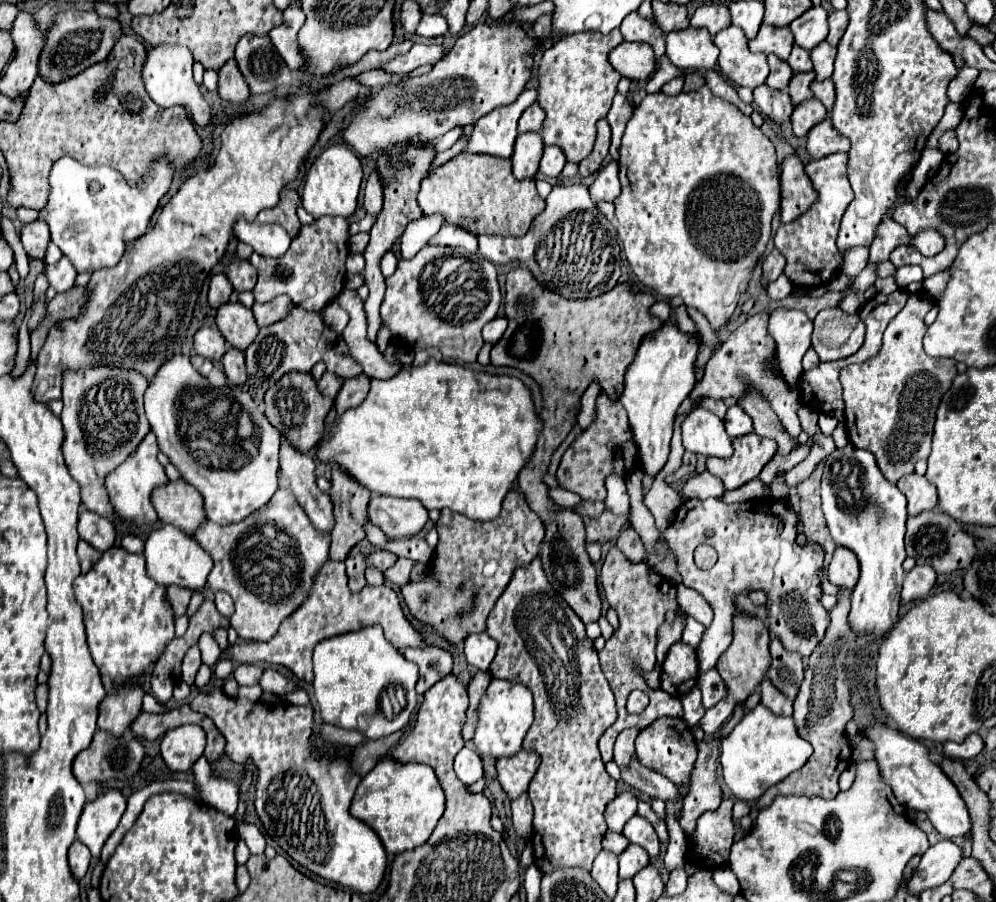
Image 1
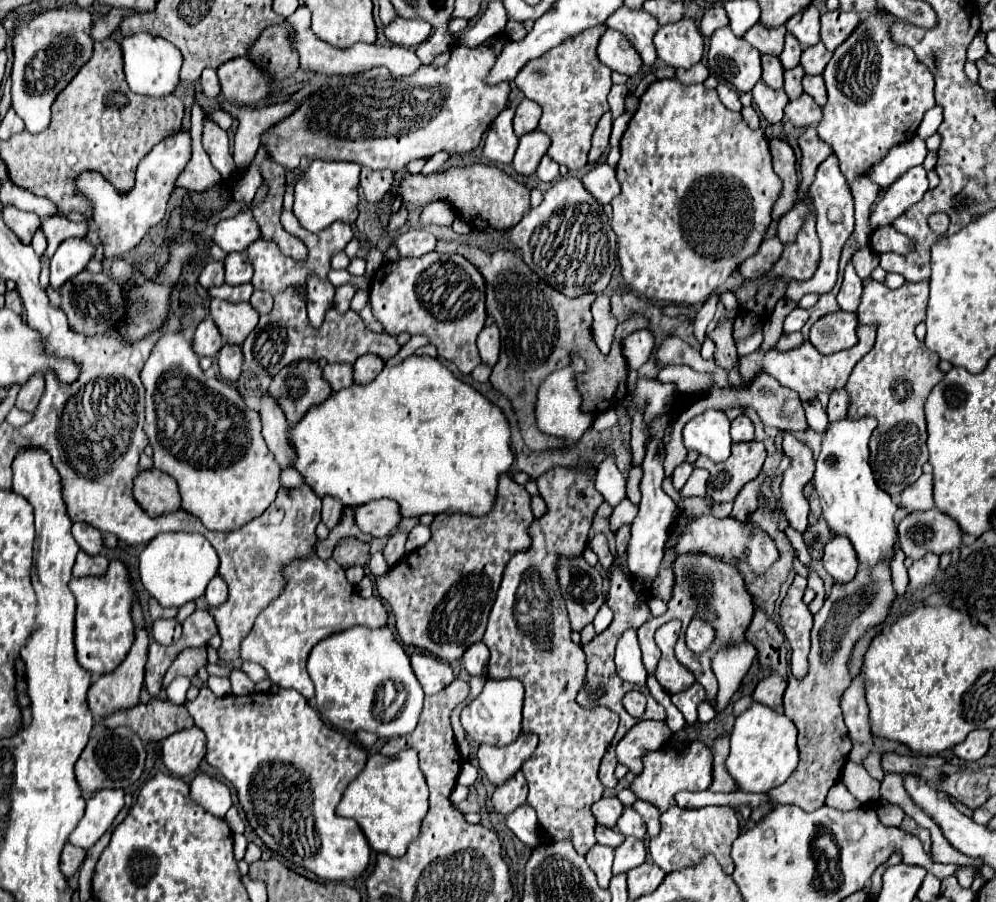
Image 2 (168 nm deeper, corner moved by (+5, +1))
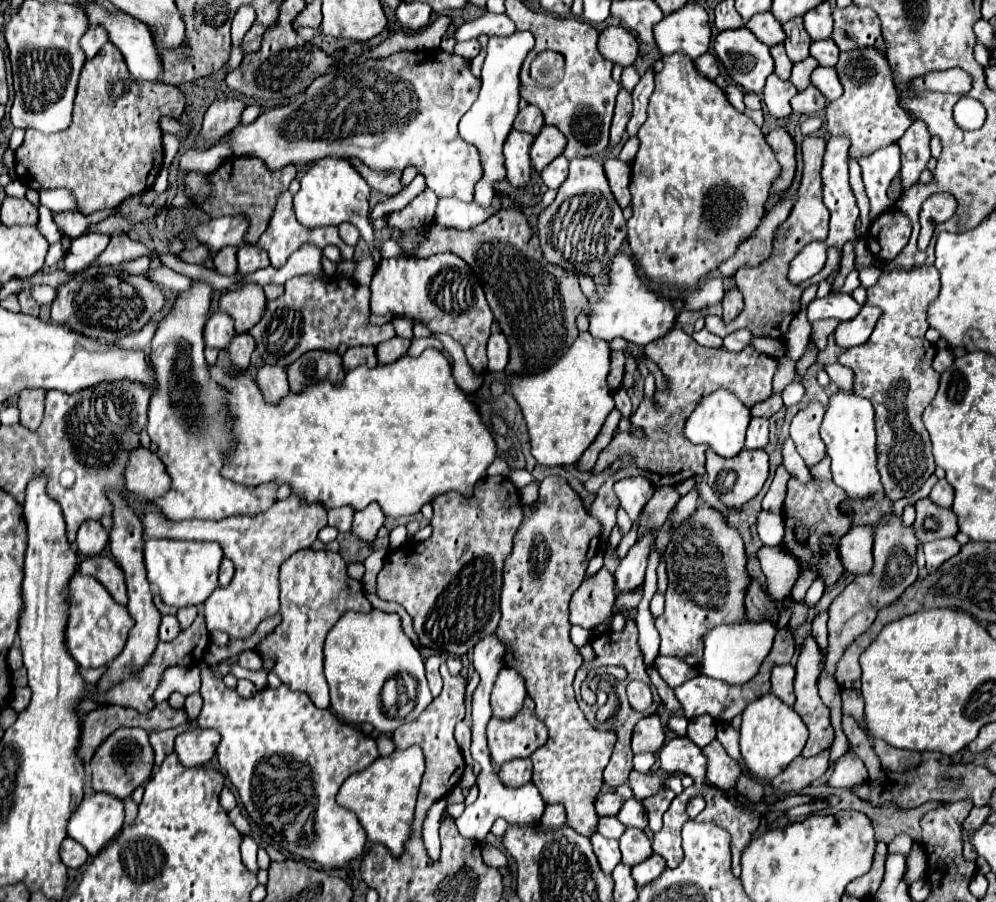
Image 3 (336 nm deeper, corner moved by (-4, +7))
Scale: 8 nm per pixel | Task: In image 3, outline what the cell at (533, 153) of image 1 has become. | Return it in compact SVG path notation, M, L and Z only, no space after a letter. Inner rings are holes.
M544 125L542 131L536 135L532 147L530 147L532 167L536 171L542 171L558 155L562 155L564 147L566 147L566 137L554 125Z

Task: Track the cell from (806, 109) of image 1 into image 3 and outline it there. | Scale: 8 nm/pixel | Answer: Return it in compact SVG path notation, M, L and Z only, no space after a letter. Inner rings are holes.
M810 85L808 89L804 89L792 97L792 109L802 115L814 115L814 113L822 111L824 107L826 107L826 99L814 85Z

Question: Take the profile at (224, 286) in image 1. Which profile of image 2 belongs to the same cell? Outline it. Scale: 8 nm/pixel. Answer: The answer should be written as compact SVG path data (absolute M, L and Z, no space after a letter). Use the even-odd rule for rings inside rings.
M211 261L207 263L207 267L201 271L199 275L199 283L203 289L211 289L211 287L221 287L225 283L223 279L223 263L219 261Z

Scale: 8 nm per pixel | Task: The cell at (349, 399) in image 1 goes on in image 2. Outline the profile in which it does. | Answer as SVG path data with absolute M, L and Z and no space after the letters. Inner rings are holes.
M363 355L353 365L353 375L355 375L353 379L355 379L357 385L365 385L365 383L373 381L375 375L383 371L383 367L385 367L385 363L379 357L375 357L375 355Z

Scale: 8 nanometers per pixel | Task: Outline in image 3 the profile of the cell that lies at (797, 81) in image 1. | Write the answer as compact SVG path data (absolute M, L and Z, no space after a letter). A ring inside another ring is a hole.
M808 57L800 63L794 63L792 67L792 75L790 75L790 81L794 83L794 87L798 91L804 91L808 85L810 85L810 75L812 71L818 67L818 61L814 61L814 57Z

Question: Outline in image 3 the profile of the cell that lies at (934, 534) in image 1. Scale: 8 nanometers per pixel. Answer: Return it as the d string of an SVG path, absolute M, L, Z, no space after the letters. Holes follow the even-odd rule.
M922 499L916 503L914 531L920 543L948 539L958 533L958 521L952 509L944 509L930 499Z

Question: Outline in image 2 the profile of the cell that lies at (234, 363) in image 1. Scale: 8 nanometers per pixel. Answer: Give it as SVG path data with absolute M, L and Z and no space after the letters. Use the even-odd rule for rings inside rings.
M225 345L219 351L219 373L225 381L235 383L241 375L241 365L243 365L243 353L239 345Z

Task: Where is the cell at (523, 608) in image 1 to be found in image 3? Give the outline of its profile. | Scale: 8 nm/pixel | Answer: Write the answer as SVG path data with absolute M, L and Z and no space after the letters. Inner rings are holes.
M546 477L540 483L538 501L530 515L530 519L524 519L518 527L518 533L514 535L514 549L510 557L504 561L504 585L502 585L502 619L498 625L496 635L506 645L506 657L504 665L516 669L524 681L526 691L536 703L538 719L544 721L544 725L550 731L550 737L546 745L542 745L530 759L534 763L532 771L532 783L540 789L540 795L546 803L562 803L566 807L568 825L576 829L578 833L590 837L594 833L594 827L598 825L598 815L594 809L594 799L602 787L602 771L608 765L608 759L612 755L614 747L614 731L598 731L594 729L582 709L576 703L572 681L574 673L582 665L582 655L570 641L570 621L568 621L568 603L572 593L578 589L578 585L584 581L584 571L588 561L596 555L600 545L600 525L594 517L586 513L582 507L580 497L572 491L572 487L566 483L566 479Z

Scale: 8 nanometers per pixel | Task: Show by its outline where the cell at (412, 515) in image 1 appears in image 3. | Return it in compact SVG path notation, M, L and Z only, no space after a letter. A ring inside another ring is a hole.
M370 503L366 509L354 513L350 533L356 535L358 539L362 539L364 543L372 543L376 539L378 529L382 527L382 523L384 523L384 513L380 511L380 507L376 503Z

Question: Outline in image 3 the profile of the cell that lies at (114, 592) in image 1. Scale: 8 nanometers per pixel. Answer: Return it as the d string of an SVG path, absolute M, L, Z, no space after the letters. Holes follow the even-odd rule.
M76 573L68 583L68 623L66 623L66 649L70 657L84 669L102 667L114 661L128 639L134 621L128 609L118 605L110 593L94 581L94 577Z

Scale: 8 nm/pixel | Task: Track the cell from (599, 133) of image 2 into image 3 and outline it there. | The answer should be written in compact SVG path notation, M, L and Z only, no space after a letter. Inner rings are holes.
M620 89L618 97L616 97L616 111L614 111L614 119L612 119L612 131L610 131L610 147L616 145L622 139L622 133L626 129L626 123L632 117L632 93L628 93L626 89Z

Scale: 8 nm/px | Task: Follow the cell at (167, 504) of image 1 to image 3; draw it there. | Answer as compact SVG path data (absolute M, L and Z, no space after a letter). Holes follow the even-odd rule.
M138 447L130 451L128 465L124 469L124 487L142 499L156 499L170 487L170 477L156 453Z

